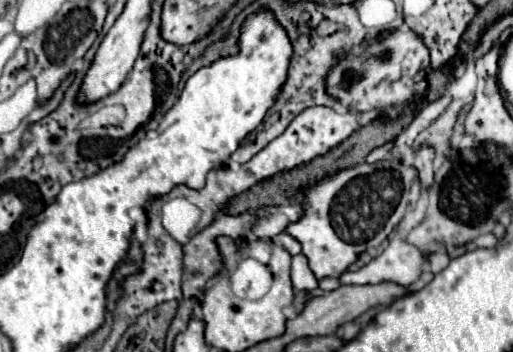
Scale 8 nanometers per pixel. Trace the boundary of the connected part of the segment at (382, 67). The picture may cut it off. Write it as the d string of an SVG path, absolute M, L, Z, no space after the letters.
M402 24L400 28L388 32L386 38L380 38L378 34L366 38L362 44L362 52L358 56L344 56L342 60L338 60L326 76L326 92L334 100L338 100L344 110L378 110L380 118L396 118L410 104L424 102L430 72L432 68L428 46L424 46L420 34Z

